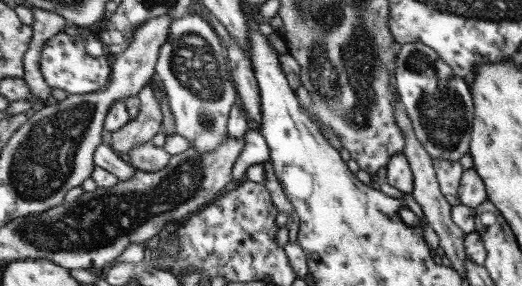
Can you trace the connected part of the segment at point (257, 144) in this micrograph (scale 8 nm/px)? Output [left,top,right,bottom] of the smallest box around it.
[233,129,271,186]

